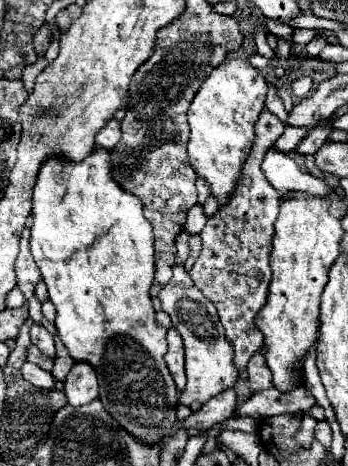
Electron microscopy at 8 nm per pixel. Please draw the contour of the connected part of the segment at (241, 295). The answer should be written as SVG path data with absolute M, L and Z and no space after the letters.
M261 112L255 124L255 140L251 152L241 168L241 178L237 180L225 206L219 206L213 216L209 216L201 238L203 250L191 268L191 278L195 286L211 300L217 308L219 320L225 328L225 336L235 348L235 366L239 372L247 368L249 358L263 348L263 332L255 326L255 316L265 302L271 268L269 268L269 240L273 238L273 224L279 216L281 194L267 182L261 172L261 162L267 150L283 134L285 126L274 114Z

